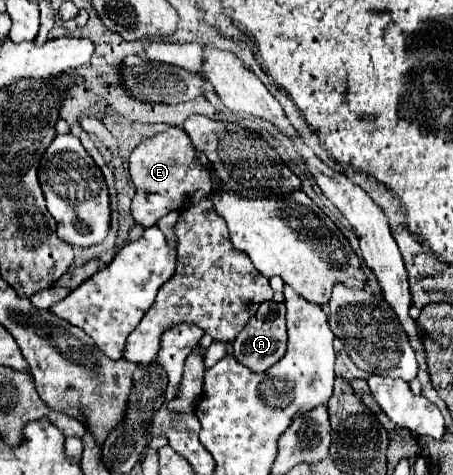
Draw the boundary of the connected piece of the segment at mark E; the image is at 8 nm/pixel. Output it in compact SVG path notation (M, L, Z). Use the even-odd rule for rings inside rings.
M168 127L152 139L142 141L130 153L130 177L136 185L136 195L132 199L132 217L145 228L158 223L170 211L206 199L212 191L212 171L198 161L198 153L192 147L188 133L180 127Z

